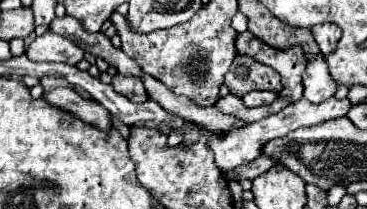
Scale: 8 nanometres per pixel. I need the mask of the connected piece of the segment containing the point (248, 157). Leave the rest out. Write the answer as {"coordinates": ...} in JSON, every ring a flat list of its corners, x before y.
{"coordinates":[[301,97,297,103,291,103,289,107,285,107,281,113,265,117,261,121,255,121,249,125,249,129,233,129,233,133,225,133,225,137,209,137,209,145,215,153,215,161,217,167,223,171,231,171,237,169,241,165,247,165,251,161,255,161,261,155,261,149,277,137,285,137,287,133,299,129,299,127,311,127,311,125,319,125,323,121,329,119,337,119,337,117,345,117,347,111,351,109,349,99,337,99,337,97,329,97,325,99,321,105,315,105,311,101,307,101,305,97]]}

